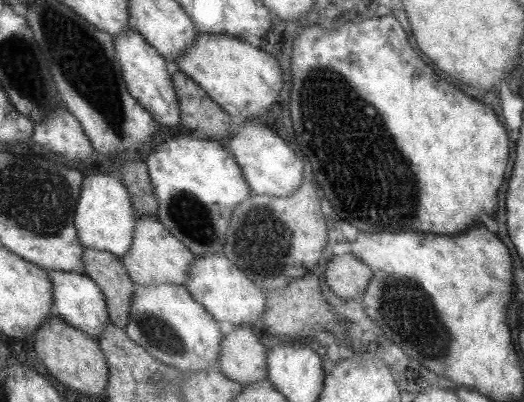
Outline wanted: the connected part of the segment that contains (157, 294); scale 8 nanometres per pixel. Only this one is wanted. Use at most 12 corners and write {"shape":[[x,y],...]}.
{"shape":[[174,283],[136,284],[126,332],[165,365],[217,367],[224,337]]}

